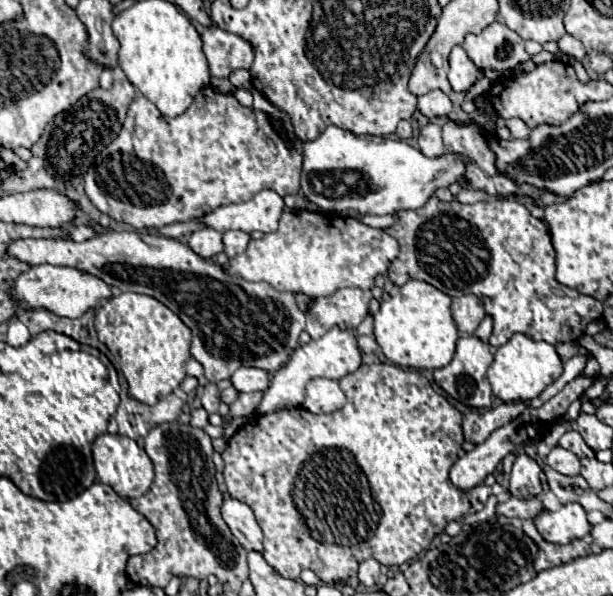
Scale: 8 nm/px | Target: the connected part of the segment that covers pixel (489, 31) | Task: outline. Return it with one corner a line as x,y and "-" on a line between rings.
503,22
489,24
481,34
467,34
461,46
481,70
493,68
503,72
531,60
521,36

